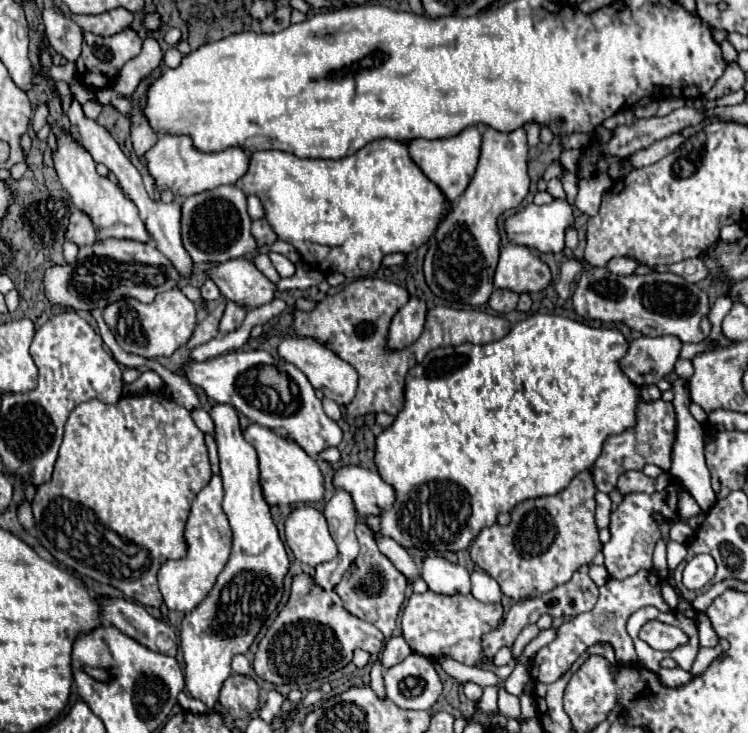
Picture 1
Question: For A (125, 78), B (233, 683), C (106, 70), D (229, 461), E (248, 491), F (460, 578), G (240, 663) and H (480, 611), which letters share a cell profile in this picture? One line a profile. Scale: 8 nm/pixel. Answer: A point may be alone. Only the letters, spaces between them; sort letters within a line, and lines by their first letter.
A
B
C
D E
F
G
H

